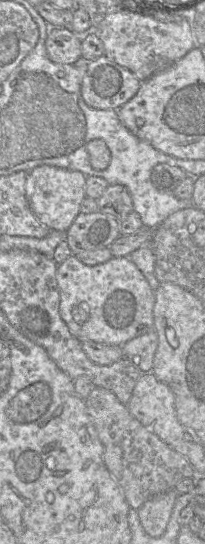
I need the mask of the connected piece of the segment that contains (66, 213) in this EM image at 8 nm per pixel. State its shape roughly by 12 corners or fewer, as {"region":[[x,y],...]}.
{"region":[[80,171],[28,172],[29,207],[49,230],[66,232],[81,213]]}

